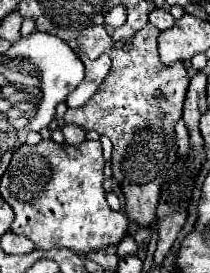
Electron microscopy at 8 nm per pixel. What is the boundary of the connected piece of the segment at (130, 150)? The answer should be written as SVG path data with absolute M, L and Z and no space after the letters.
M151 22L131 38L131 50L117 46L104 25L92 25L77 36L79 50L89 58L109 54L111 70L101 82L95 96L81 108L67 108L63 120L77 124L83 130L97 130L111 138L113 176L121 184L127 216L139 226L149 228L155 222L155 208L161 194L165 172L177 160L177 144L173 126L181 120L181 108L189 86L187 68L183 62L165 66L157 54L159 30Z

